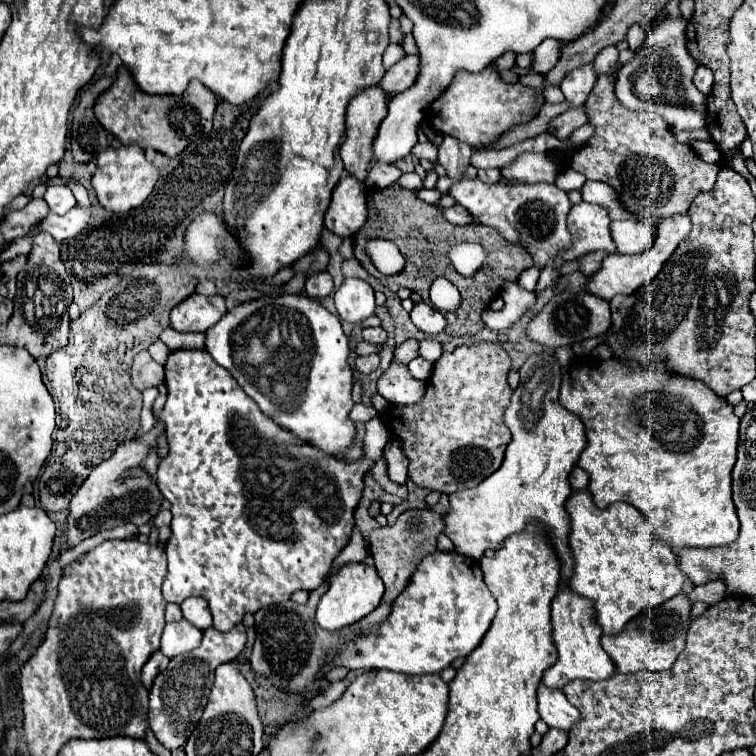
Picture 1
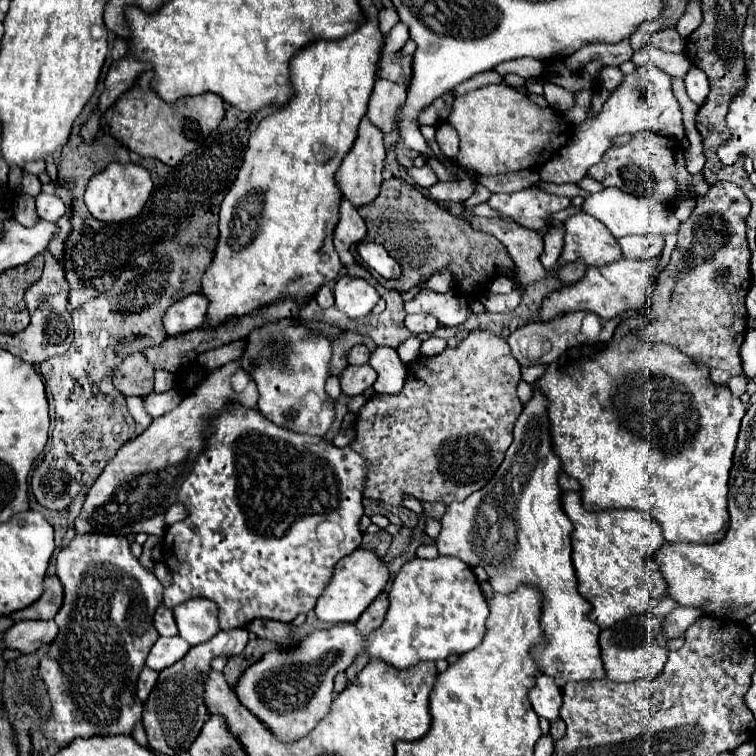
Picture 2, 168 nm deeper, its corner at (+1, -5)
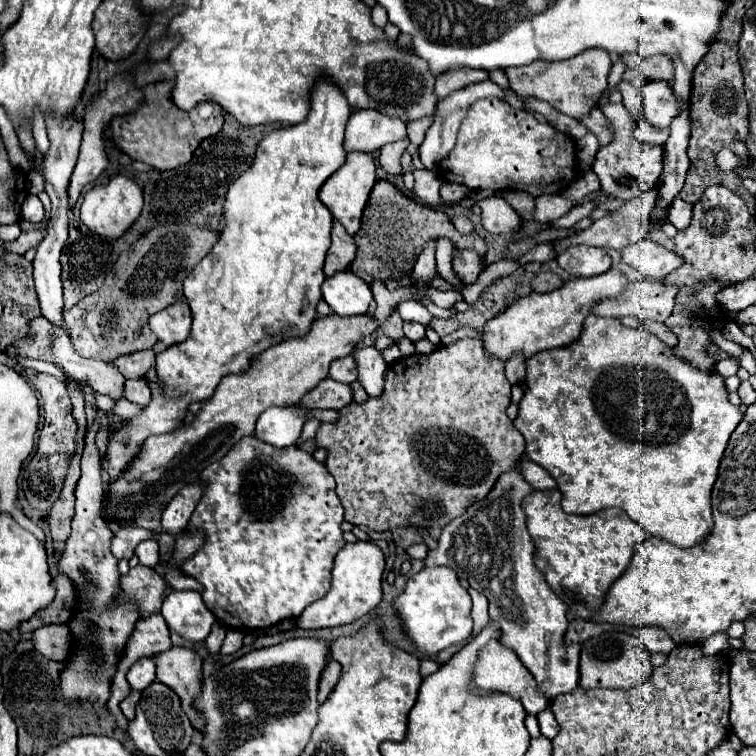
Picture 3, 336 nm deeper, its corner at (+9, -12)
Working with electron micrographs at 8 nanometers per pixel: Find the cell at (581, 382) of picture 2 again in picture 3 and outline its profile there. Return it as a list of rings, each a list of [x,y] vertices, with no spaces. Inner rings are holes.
[[[587,316],[583,332],[579,340],[565,348],[555,348],[549,352],[539,352],[533,358],[527,360],[527,376],[521,384],[523,398],[519,402],[519,414],[513,420],[513,426],[523,434],[525,438],[525,456],[533,460],[535,464],[543,466],[557,482],[557,488],[561,490],[561,508],[569,514],[593,514],[609,506],[617,506],[625,510],[649,536],[659,536],[675,546],[689,548],[693,544],[699,544],[713,526],[711,516],[711,488],[717,478],[719,460],[725,452],[727,440],[731,432],[737,428],[737,424],[743,420],[743,412],[733,406],[727,400],[727,388],[725,378],[719,372],[705,372],[689,364],[687,360],[681,360],[673,354],[671,348],[667,348],[657,336],[653,336],[647,330],[633,330],[623,326],[615,318],[601,318],[601,316]]]

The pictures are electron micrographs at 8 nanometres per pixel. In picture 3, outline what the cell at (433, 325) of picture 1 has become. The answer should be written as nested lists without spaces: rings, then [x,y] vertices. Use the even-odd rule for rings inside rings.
[[[405,322],[403,332],[405,332],[405,338],[409,338],[411,342],[417,342],[417,340],[425,338],[425,326],[419,324],[419,322]]]

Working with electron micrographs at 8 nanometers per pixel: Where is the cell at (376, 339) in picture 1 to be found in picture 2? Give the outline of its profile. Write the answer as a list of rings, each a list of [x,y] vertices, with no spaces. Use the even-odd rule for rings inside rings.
[[[355,345],[349,351],[349,363],[351,365],[363,365],[369,361],[369,357],[371,357],[371,351],[367,349],[367,345]]]

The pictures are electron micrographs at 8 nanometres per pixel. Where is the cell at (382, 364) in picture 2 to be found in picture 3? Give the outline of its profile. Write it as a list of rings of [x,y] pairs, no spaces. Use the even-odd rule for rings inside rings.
[[[357,348],[353,352],[357,364],[357,382],[365,388],[369,396],[379,396],[383,392],[383,376],[387,362],[377,348]]]

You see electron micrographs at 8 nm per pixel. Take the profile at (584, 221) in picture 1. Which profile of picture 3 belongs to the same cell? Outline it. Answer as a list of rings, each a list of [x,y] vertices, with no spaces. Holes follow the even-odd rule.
[[[571,246],[559,258],[559,266],[569,272],[571,276],[599,276],[611,268],[611,256],[601,248],[593,246]]]

